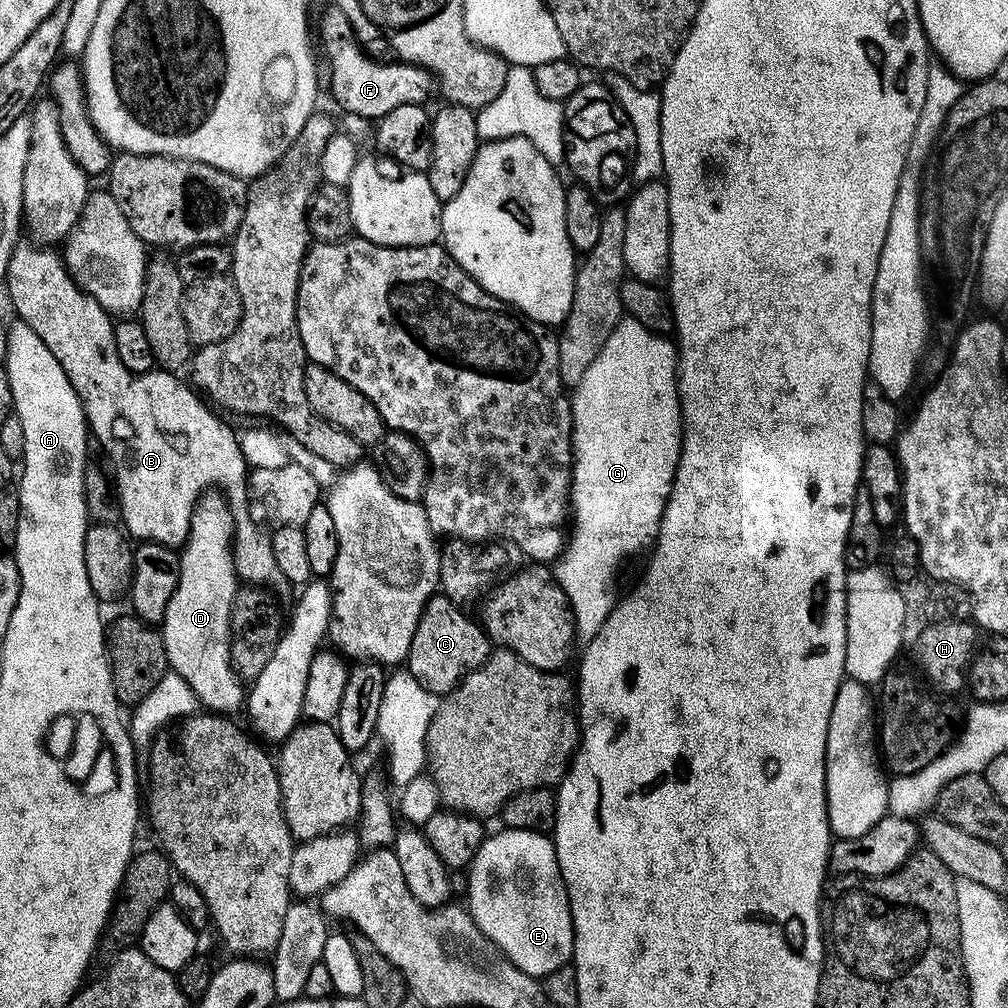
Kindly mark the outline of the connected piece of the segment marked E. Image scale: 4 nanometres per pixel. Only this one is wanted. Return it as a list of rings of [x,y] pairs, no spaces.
[[[504,828],[485,835],[478,854],[474,854],[466,869],[466,911],[488,941],[514,962],[518,970],[542,978],[550,970],[569,963],[574,950],[574,922],[570,914],[570,902],[566,886],[562,882],[560,867],[556,861],[555,843],[543,832]]]

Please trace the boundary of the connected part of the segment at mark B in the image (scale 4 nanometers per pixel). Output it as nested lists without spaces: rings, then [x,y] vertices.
[[[17,243],[16,249],[12,251],[6,277],[8,296],[12,299],[15,315],[24,320],[26,326],[30,326],[30,330],[34,330],[38,338],[42,338],[42,342],[46,342],[50,354],[58,358],[58,366],[66,370],[70,386],[74,386],[78,398],[84,404],[84,415],[88,417],[88,426],[95,443],[97,440],[104,447],[105,454],[112,459],[114,494],[120,500],[123,531],[129,537],[132,535],[134,538],[132,540],[136,542],[183,545],[188,539],[188,528],[192,524],[192,514],[196,510],[202,490],[215,486],[222,490],[228,509],[232,512],[234,521],[232,561],[236,567],[237,577],[252,586],[272,586],[268,584],[281,583],[278,562],[274,562],[271,535],[267,531],[264,533],[248,513],[250,469],[248,463],[244,461],[237,433],[235,431],[232,433],[231,426],[223,424],[211,412],[213,409],[187,383],[184,385],[179,380],[181,378],[179,375],[156,370],[146,376],[133,376],[130,370],[126,370],[114,346],[113,317],[75,284],[72,275],[64,266],[59,251],[48,246],[27,243]]]

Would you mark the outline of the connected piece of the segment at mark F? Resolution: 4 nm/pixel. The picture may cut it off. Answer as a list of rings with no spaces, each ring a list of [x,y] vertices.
[[[329,6],[321,14],[320,44],[328,59],[328,84],[332,87],[332,96],[345,108],[345,113],[363,118],[379,118],[390,114],[390,110],[397,106],[424,104],[432,92],[433,73],[419,64],[379,64],[378,61],[371,60],[364,53],[367,51],[356,39],[346,14],[340,8]]]

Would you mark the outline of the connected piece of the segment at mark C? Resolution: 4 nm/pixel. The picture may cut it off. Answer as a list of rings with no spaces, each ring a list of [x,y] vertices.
[[[433,598],[422,610],[414,640],[410,642],[406,669],[428,692],[447,694],[472,673],[475,668],[488,661],[494,645],[475,619],[466,616],[450,600]]]

